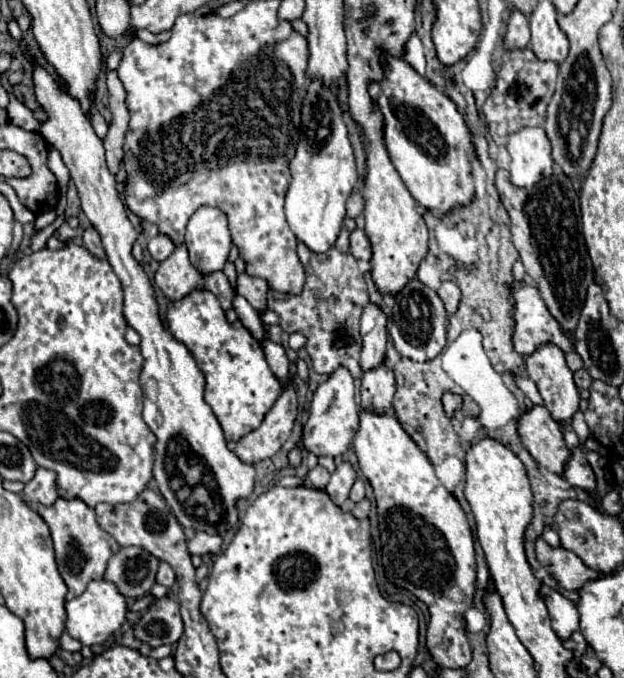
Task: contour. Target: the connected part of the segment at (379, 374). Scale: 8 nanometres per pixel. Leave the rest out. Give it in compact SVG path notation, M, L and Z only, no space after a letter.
M381 362L375 370L367 370L361 378L361 408L373 412L391 412L395 396L395 374Z

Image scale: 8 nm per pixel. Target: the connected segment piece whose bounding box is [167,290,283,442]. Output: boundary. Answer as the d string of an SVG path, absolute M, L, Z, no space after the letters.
M193 290L183 300L171 302L167 320L169 332L191 350L205 374L205 402L215 408L215 416L225 432L225 438L237 442L247 432L255 430L267 416L267 410L275 404L275 398L279 398L279 390L283 390L283 382L275 378L263 358L261 342L253 338L239 320L229 324L219 300L211 292Z

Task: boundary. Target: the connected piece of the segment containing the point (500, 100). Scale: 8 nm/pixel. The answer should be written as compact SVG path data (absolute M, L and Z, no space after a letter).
M531 48L507 52L505 62L497 72L497 84L483 106L489 132L499 146L507 144L509 136L523 126L543 126L549 100L555 94L557 70L557 62L541 62L539 58L535 58Z

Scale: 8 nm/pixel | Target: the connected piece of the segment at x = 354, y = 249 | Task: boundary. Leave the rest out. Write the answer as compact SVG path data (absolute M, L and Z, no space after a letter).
M353 230L351 232L351 254L357 260L369 260L371 258L371 242L363 230Z

